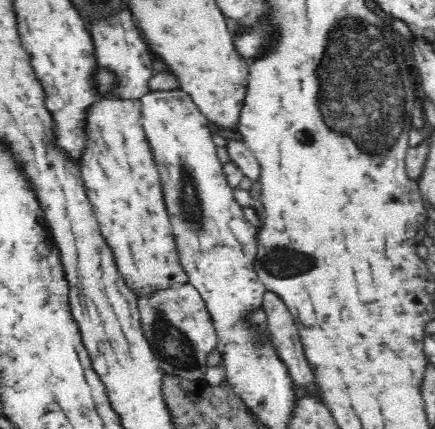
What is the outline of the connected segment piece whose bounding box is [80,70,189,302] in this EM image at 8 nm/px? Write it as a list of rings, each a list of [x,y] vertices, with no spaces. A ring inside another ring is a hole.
[[[98,70],[97,84],[103,97],[101,102],[90,108],[88,119],[92,142],[86,152],[85,165],[80,170],[88,202],[92,205],[101,235],[110,247],[119,275],[124,279],[126,287],[136,295],[137,300],[142,299],[142,302],[146,302],[156,298],[162,291],[177,290],[186,286],[189,276],[181,263],[181,253],[165,203],[156,160],[140,122],[140,103],[135,100],[117,102],[116,99],[110,98],[106,92],[107,88],[110,88],[110,82],[110,74]]]

